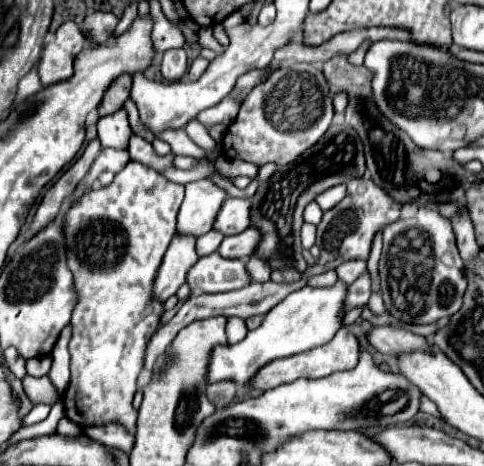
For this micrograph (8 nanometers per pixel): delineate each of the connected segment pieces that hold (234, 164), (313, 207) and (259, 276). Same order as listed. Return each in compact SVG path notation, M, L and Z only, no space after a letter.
M220 154L214 162L214 166L228 178L238 178L238 176L250 176L250 178L256 178L256 172L258 172L258 166L256 164L250 164L250 162L242 162L242 160L228 160L224 154Z
M310 202L310 204L306 206L306 210L304 210L304 220L306 220L306 222L312 222L312 224L320 224L320 220L322 220L322 210L320 210L320 206L318 206L316 202Z
M250 258L246 264L246 270L248 270L248 276L252 278L252 282L268 282L270 280L268 264L260 258Z

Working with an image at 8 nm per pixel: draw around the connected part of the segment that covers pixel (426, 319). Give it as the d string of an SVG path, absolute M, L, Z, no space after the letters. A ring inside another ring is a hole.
M418 208L416 216L388 224L384 228L380 282L388 312L402 322L430 324L460 310L462 294L466 290L466 278L464 262L458 254L450 220L432 208ZM422 230L430 240L422 240ZM446 254L450 254L452 264L444 264Z

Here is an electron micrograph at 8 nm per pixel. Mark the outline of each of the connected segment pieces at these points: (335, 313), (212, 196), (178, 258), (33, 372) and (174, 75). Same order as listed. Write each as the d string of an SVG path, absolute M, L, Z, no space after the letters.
M336 282L330 288L310 288L304 286L288 294L280 304L276 304L268 314L264 314L262 324L256 330L250 330L244 340L238 344L216 344L210 350L210 362L206 372L206 382L216 384L220 380L234 380L240 386L248 386L256 372L278 358L296 356L304 350L326 344L336 330L342 326L342 300L346 286Z
M196 180L196 182L188 182L186 184L186 198L182 202L182 208L178 212L178 226L176 226L176 234L192 234L194 238L210 232L212 222L222 206L222 202L226 200L224 190L218 190L216 184L208 182L208 180Z
M174 236L164 260L158 268L152 292L158 302L166 302L170 296L178 292L178 288L184 284L184 274L188 272L188 266L196 262L194 252L196 240L192 236Z
M36 356L36 358L26 360L26 372L30 376L46 376L50 366L52 366L52 358L50 356Z
M166 50L162 58L162 76L166 80L178 80L186 72L186 52L176 52L176 50Z

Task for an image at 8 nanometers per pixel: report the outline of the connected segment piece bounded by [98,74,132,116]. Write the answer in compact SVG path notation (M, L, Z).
M120 74L108 86L108 90L106 90L106 94L98 106L98 116L106 116L106 114L120 110L122 104L126 102L126 98L130 96L130 86L132 86L132 78L128 74Z

